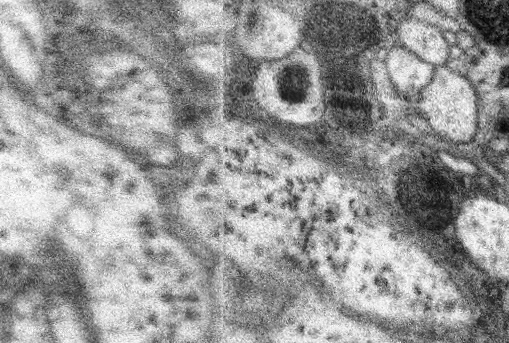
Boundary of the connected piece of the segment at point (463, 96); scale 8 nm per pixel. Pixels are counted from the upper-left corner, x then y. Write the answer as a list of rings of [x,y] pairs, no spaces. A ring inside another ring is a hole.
[[[447,64],[437,67],[433,83],[423,90],[418,107],[436,134],[456,145],[472,143],[479,135],[479,92],[470,77],[456,72]]]

